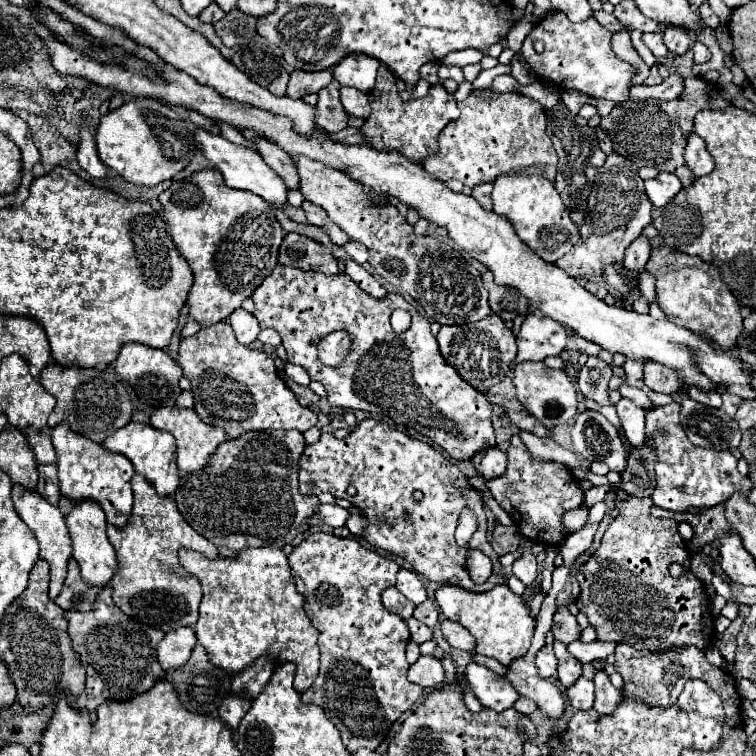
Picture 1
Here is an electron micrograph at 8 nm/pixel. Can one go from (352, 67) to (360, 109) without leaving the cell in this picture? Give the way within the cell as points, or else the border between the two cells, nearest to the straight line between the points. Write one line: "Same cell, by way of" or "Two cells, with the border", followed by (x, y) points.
Two cells, with the border (341, 87), (352, 87), (356, 88), (356, 90), (361, 90), (362, 92), (369, 93)

